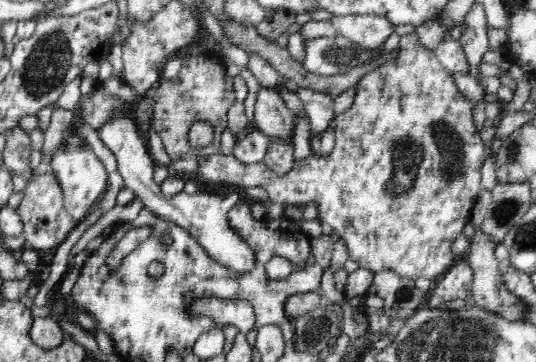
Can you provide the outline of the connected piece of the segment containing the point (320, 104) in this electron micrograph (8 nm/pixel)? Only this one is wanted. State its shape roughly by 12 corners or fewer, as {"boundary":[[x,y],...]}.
{"boundary":[[302,89],[311,138],[333,125],[336,115],[330,94]]}

